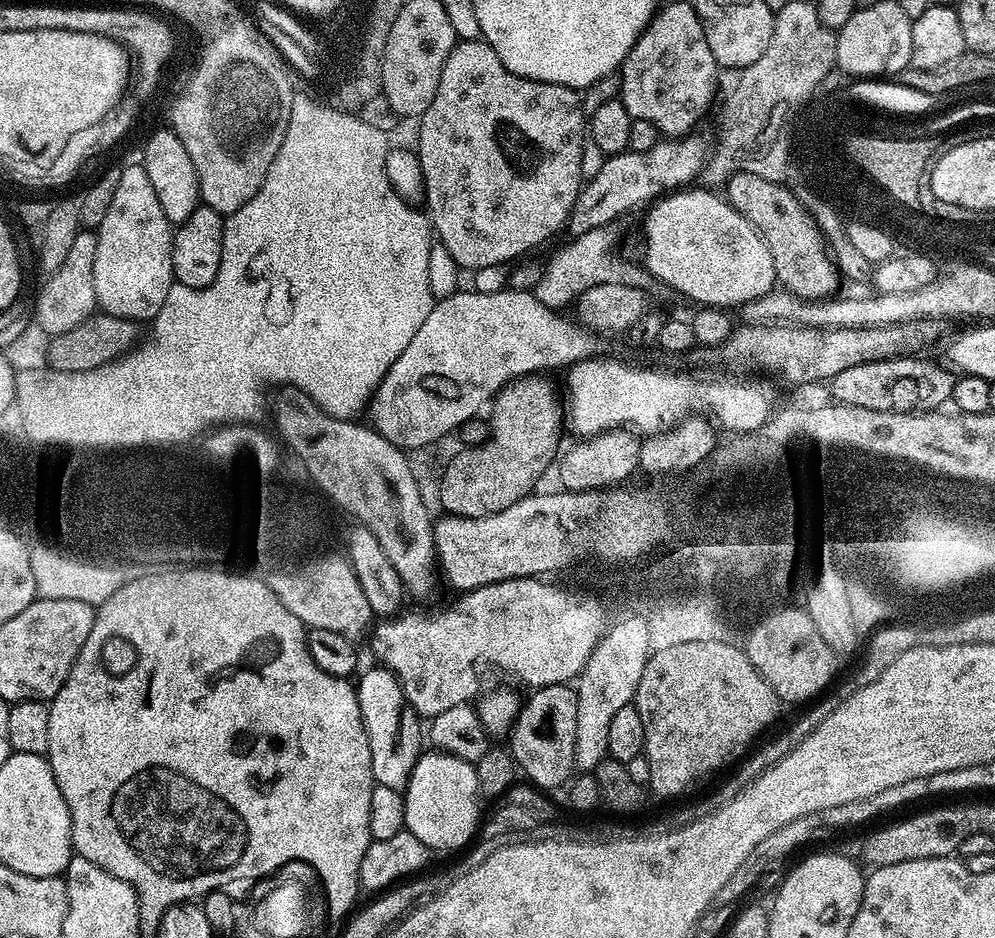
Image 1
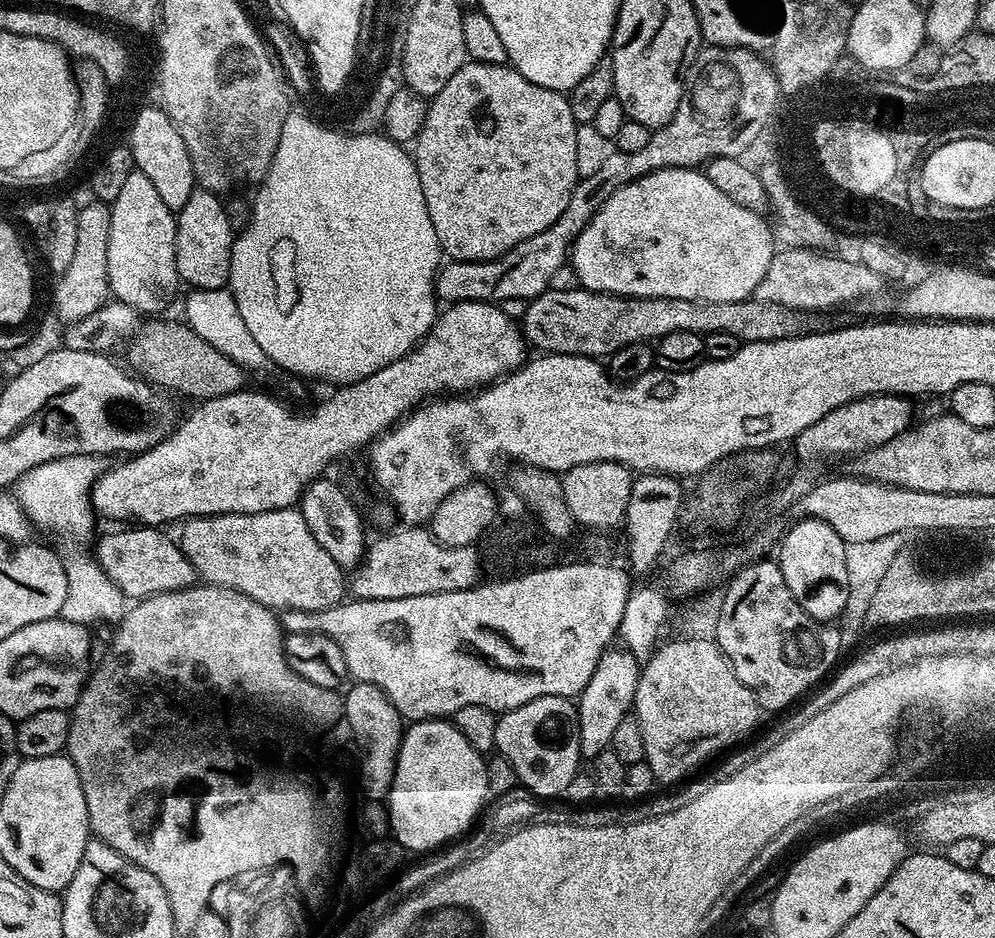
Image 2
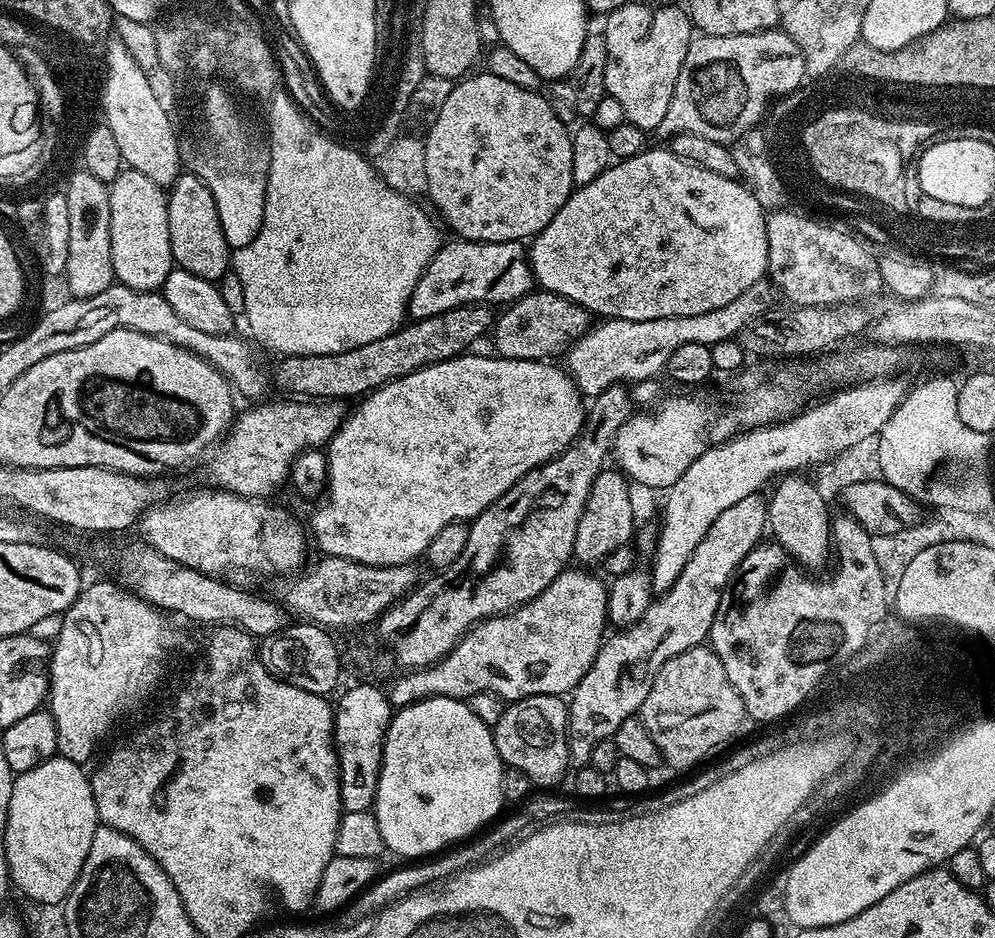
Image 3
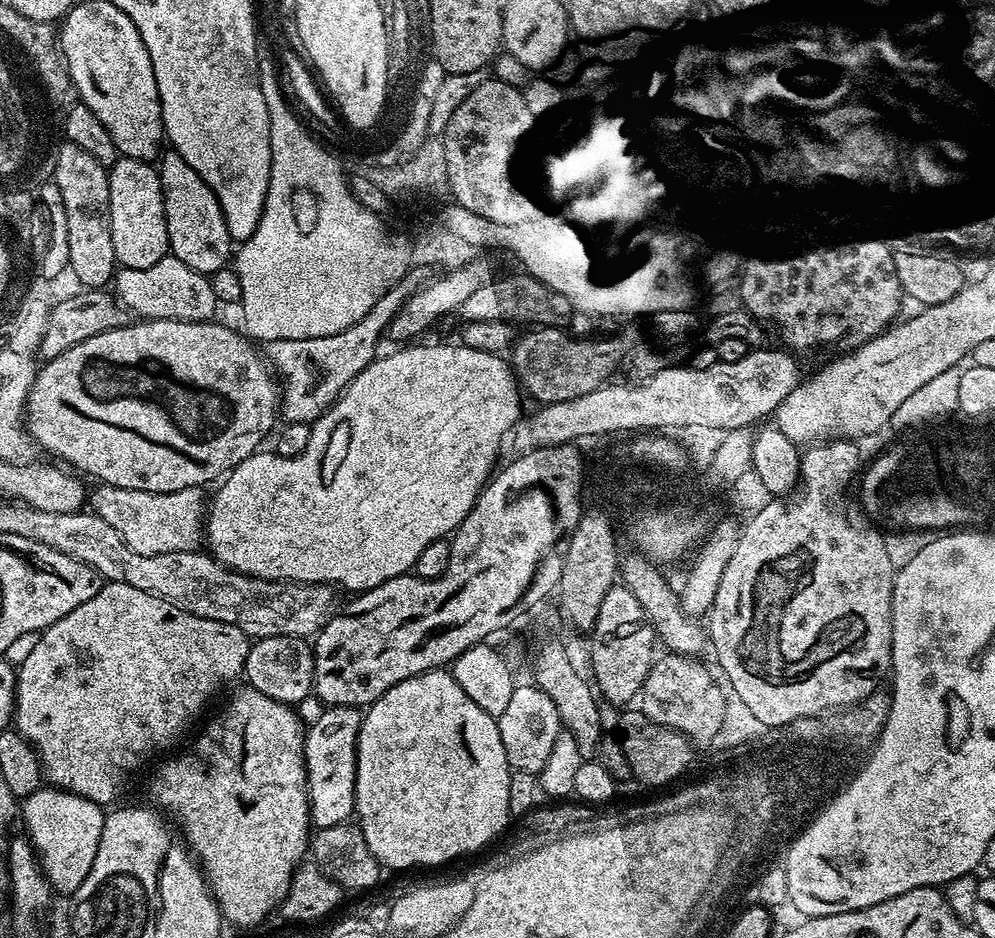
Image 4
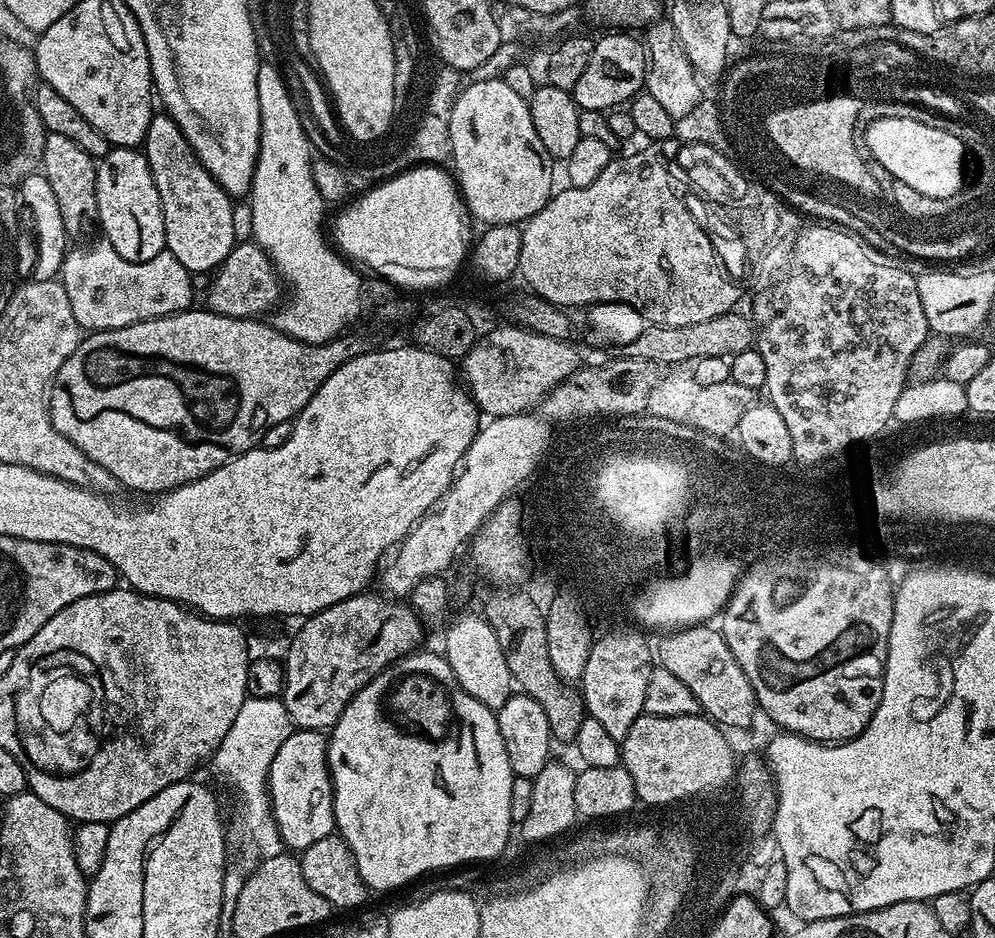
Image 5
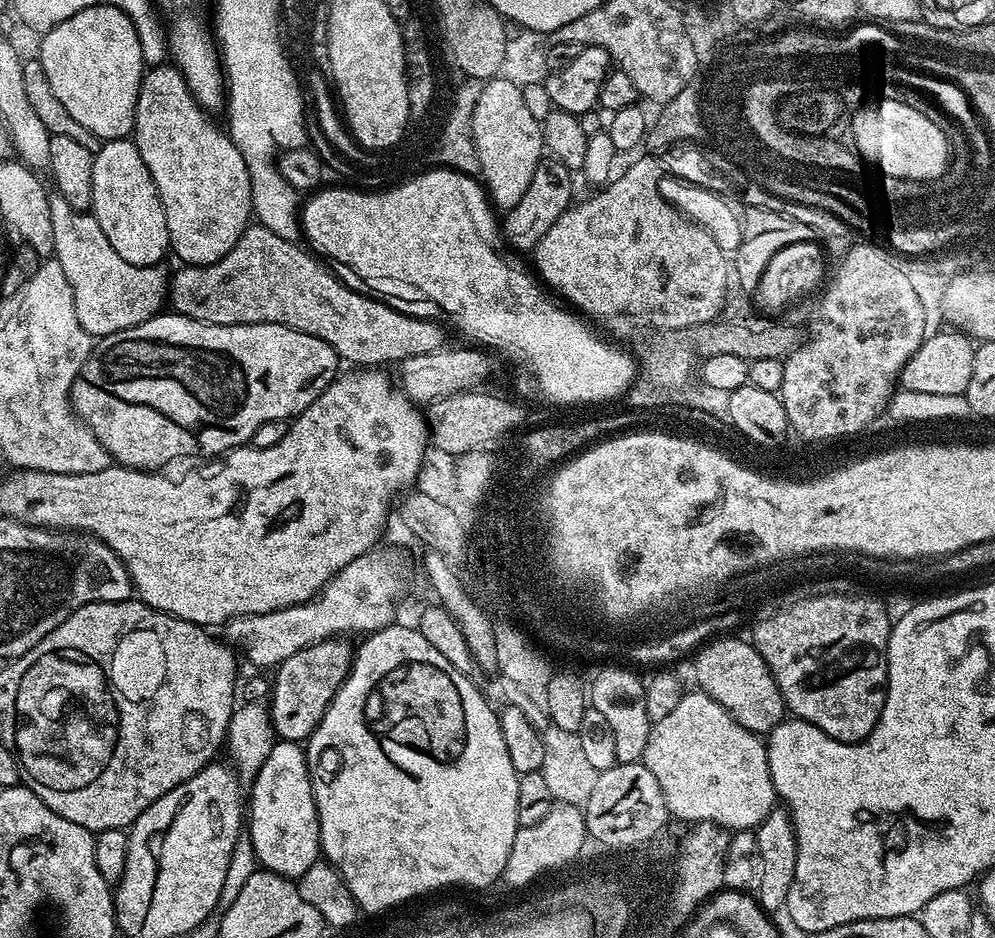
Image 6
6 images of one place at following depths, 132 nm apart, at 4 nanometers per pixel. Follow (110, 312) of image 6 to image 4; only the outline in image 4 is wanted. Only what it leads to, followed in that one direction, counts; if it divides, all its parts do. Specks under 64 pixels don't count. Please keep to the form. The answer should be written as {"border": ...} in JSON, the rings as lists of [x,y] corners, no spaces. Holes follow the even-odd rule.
{"border":[[[166,255],[154,266],[145,268],[121,267],[115,273],[114,295],[121,308],[133,317],[146,320],[211,321],[216,312],[216,292],[207,275],[198,270],[190,270],[186,262],[174,255]]]}

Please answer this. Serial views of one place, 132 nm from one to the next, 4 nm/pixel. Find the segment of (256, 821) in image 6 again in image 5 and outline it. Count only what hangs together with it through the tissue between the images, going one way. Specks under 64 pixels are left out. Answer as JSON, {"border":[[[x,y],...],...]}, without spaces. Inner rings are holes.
{"border":[[[294,730],[282,742],[278,754],[274,754],[274,762],[270,762],[268,798],[285,849],[299,854],[321,838],[333,835],[336,819],[332,809],[332,775],[328,772],[328,736],[323,731]]]}

